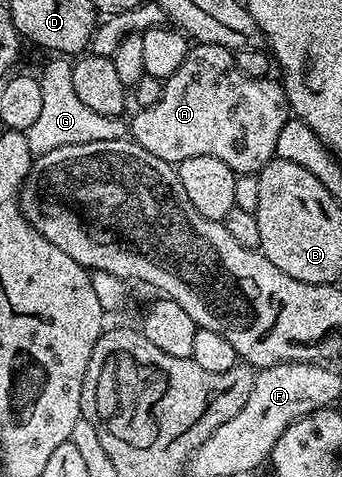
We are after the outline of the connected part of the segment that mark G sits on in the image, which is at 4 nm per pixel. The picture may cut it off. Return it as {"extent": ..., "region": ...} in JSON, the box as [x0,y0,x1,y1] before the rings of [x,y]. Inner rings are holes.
{"extent":[26,56,126,156],"region":[[[56,56],[51,60],[53,62],[46,63],[44,71],[38,74],[42,84],[42,112],[26,132],[33,156],[54,152],[54,148],[63,146],[81,146],[94,140],[118,140],[125,137],[126,122],[123,117],[102,116],[78,100],[78,92],[74,92],[72,62],[64,56]]]}

